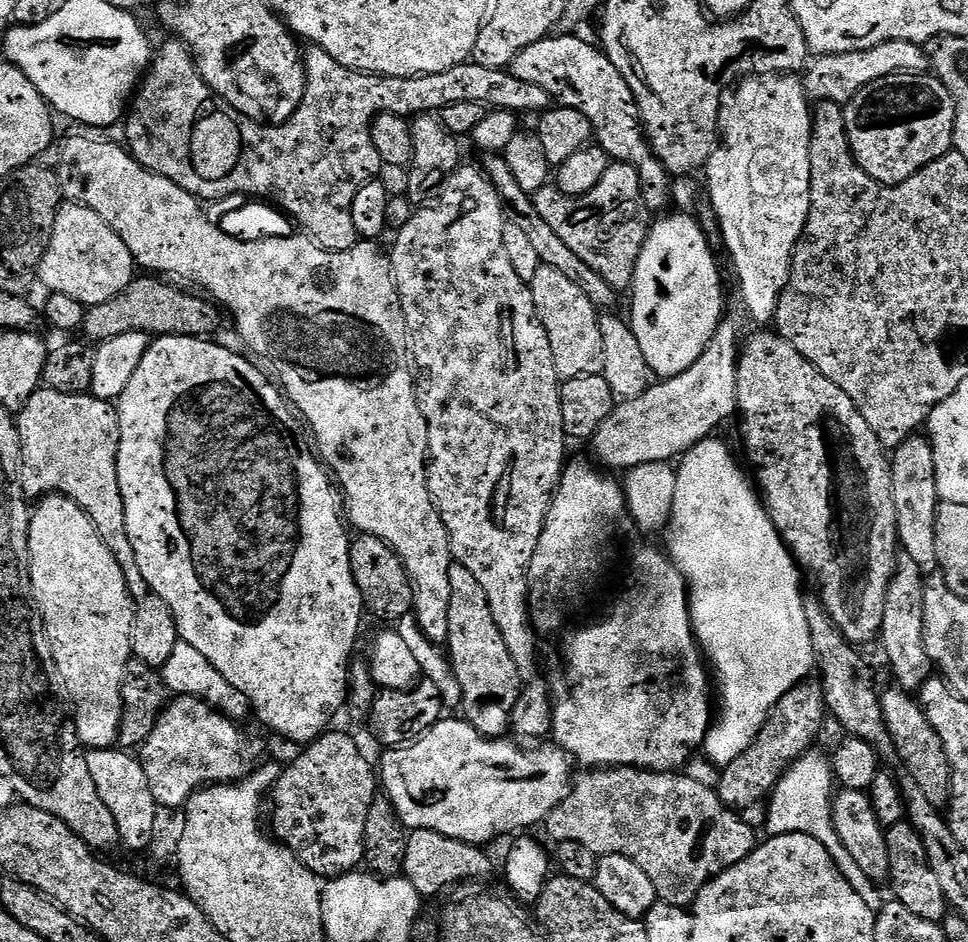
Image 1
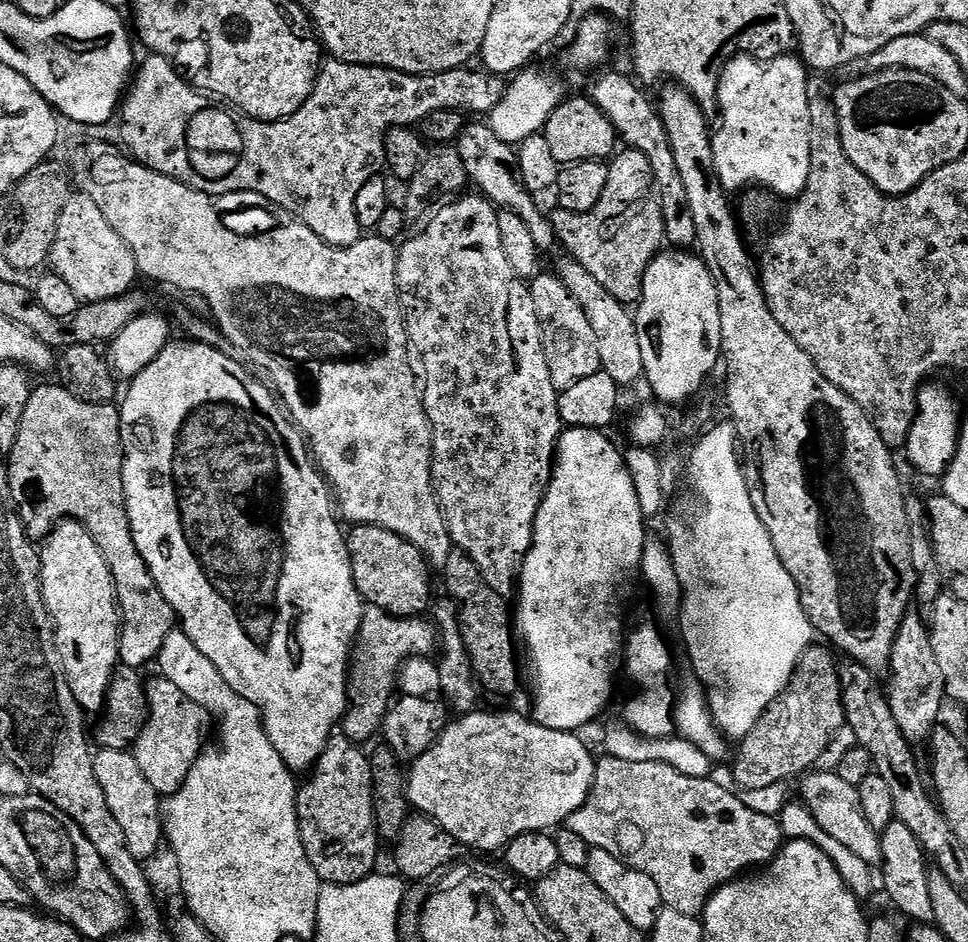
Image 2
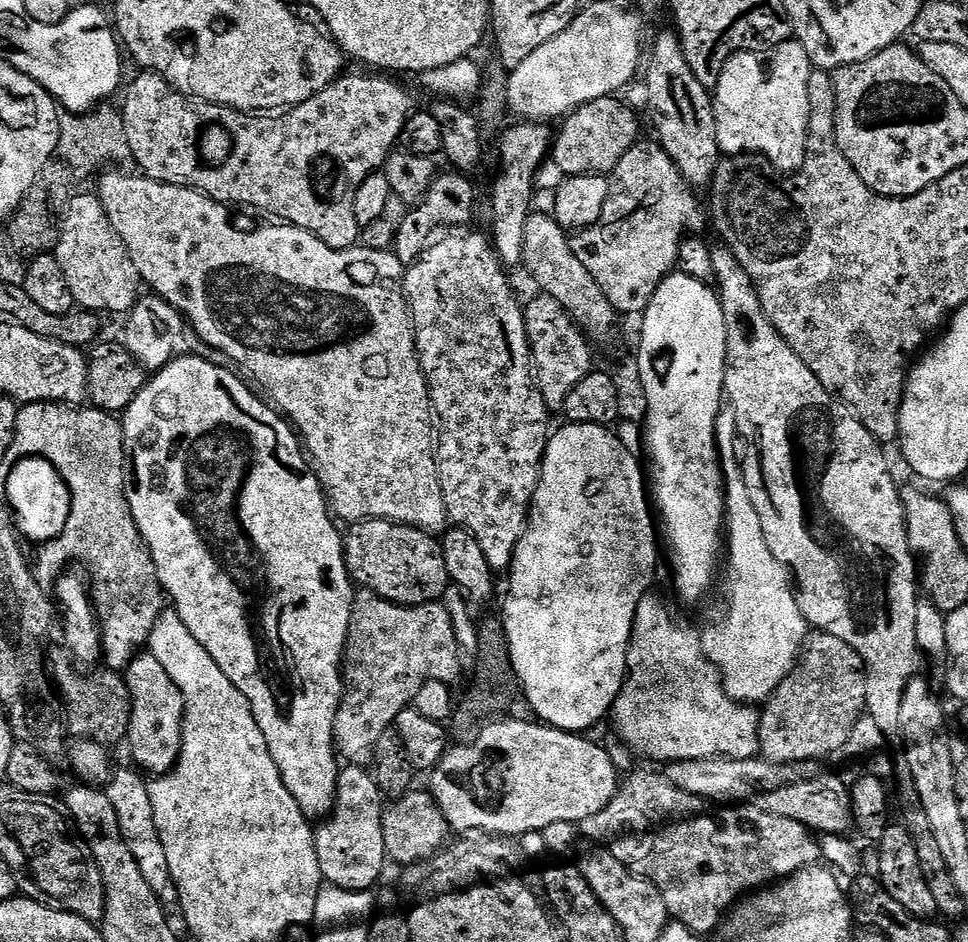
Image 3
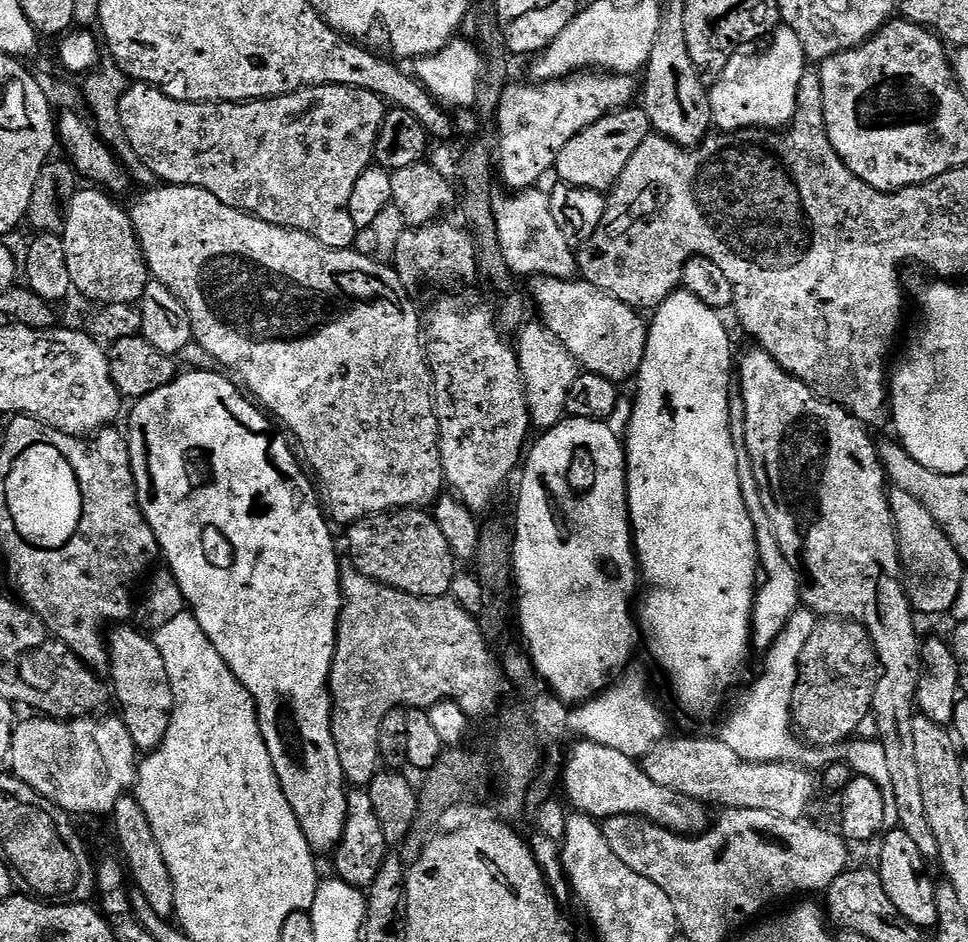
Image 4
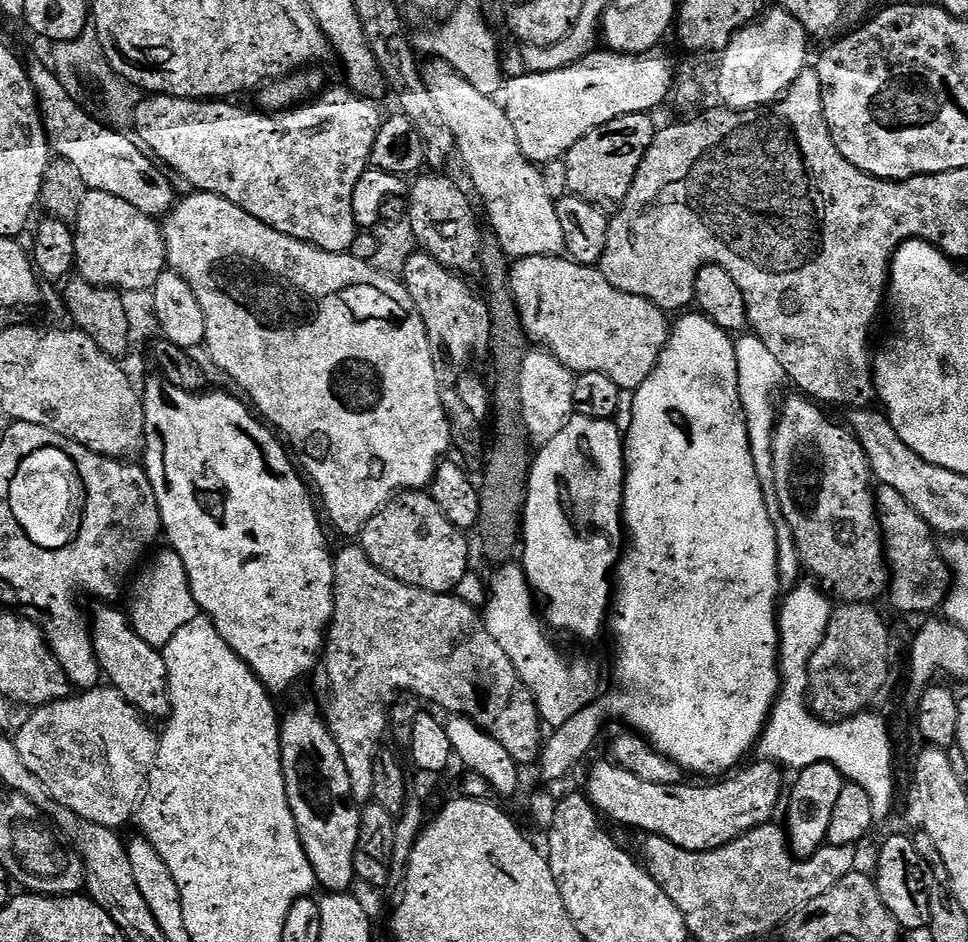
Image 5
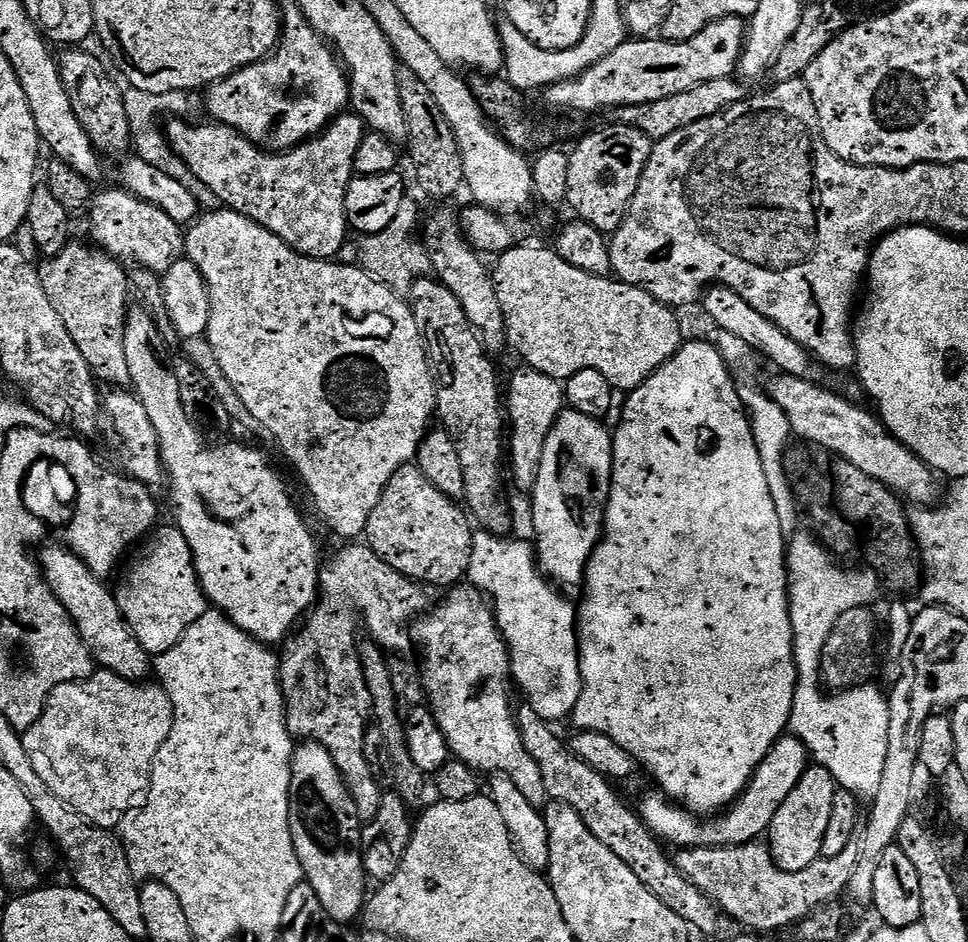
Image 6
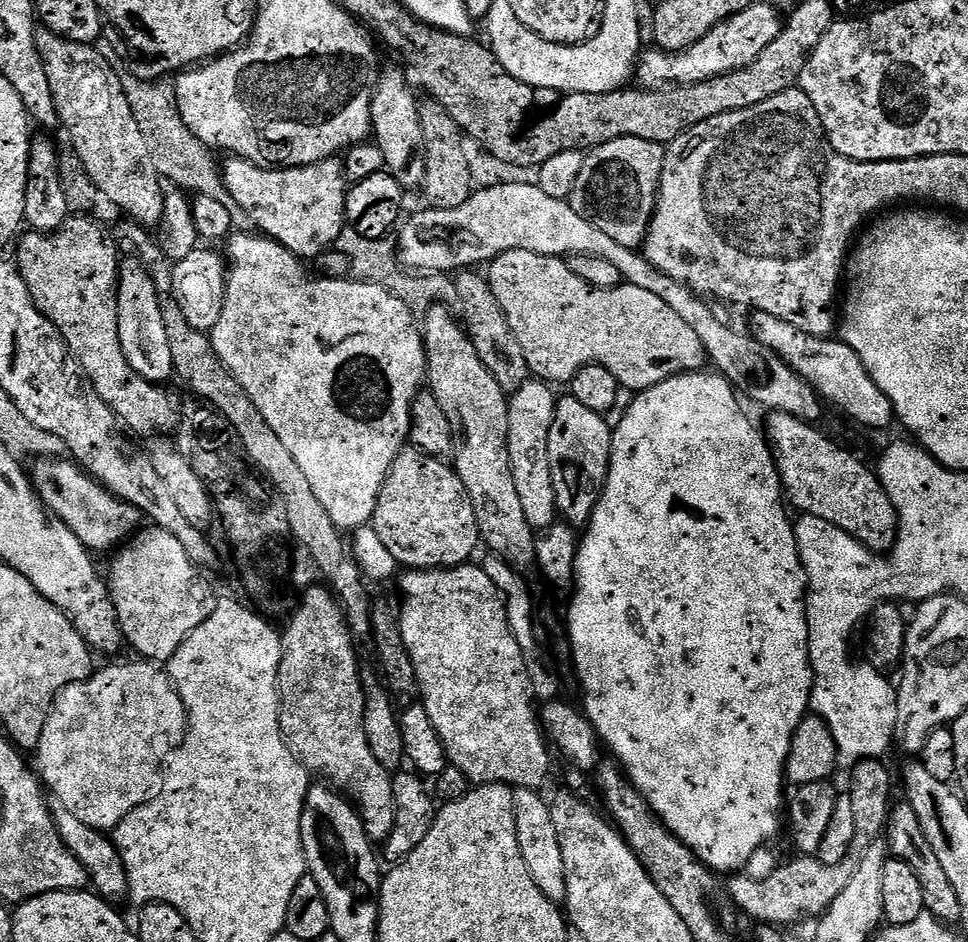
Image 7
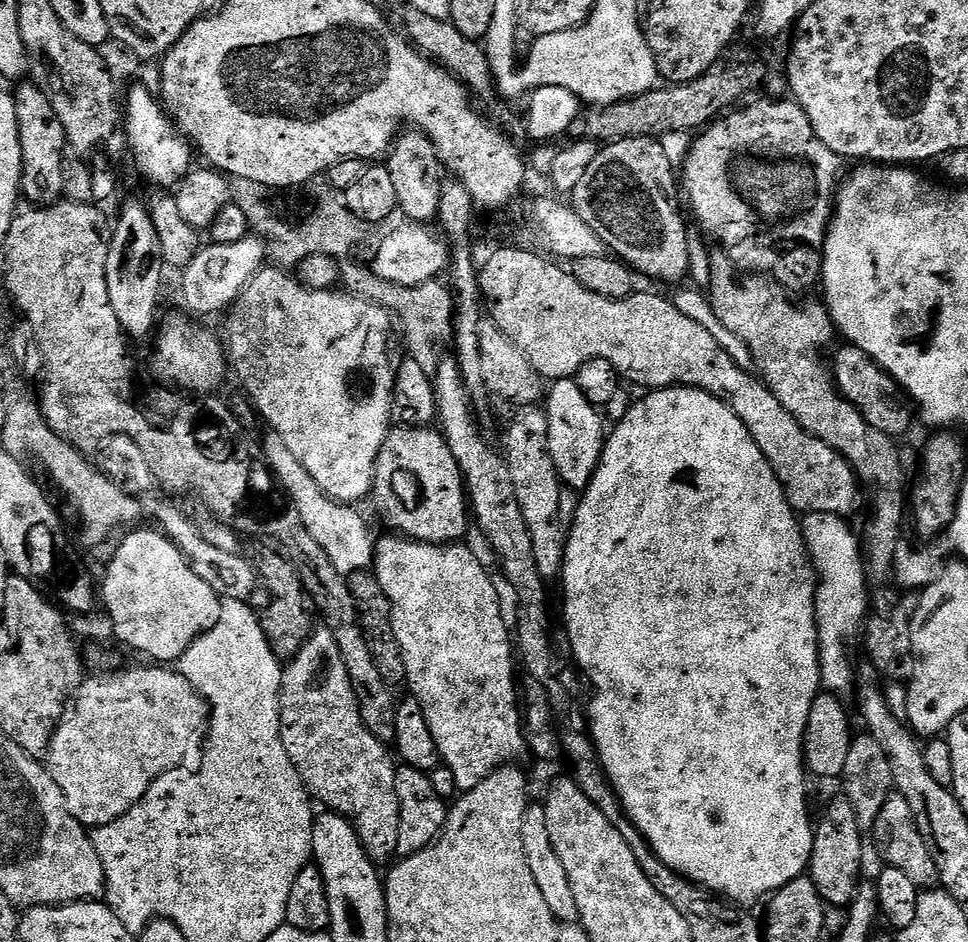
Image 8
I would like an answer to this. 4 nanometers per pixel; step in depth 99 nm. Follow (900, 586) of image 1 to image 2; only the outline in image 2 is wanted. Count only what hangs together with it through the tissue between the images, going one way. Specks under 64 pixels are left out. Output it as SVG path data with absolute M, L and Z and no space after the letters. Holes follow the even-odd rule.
M905 615L900 623L896 641L892 647L890 673L892 681L886 684L888 705L894 714L894 722L898 722L898 730L913 746L927 741L937 727L936 719L946 705L944 679L938 666L938 658L934 654L934 646L930 635L929 625L920 616Z

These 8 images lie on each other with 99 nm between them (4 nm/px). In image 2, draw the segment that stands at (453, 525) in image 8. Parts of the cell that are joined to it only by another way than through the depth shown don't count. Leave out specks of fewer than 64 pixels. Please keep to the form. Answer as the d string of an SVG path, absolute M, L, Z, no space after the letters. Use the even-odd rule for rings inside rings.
M357 524L347 533L350 566L361 600L392 616L420 618L432 600L430 565L413 544L373 524Z

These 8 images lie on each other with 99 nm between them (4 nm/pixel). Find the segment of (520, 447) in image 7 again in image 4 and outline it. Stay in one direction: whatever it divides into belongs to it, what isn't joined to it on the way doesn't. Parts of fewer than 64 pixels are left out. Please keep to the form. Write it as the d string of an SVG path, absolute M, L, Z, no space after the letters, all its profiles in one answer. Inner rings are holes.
M525 323L518 332L520 341L515 341L516 357L520 363L520 376L524 380L524 394L528 397L528 413L533 429L547 430L558 426L565 419L570 398L570 386L581 376L575 358L566 346L544 324Z

